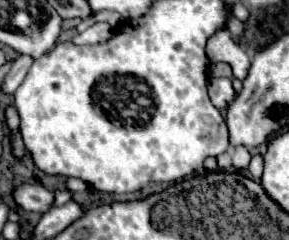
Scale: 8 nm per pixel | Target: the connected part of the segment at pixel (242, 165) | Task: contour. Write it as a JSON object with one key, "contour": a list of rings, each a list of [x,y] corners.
{"contour":[[[238,146],[232,150],[232,166],[236,172],[246,172],[250,164],[250,152],[244,146]]]}

